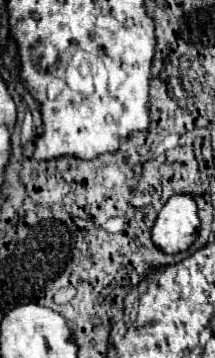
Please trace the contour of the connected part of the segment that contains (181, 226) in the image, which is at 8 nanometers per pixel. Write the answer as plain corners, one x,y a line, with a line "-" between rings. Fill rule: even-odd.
189,193
173,195
157,215
153,225
153,243
165,253
187,251
197,239
199,209

